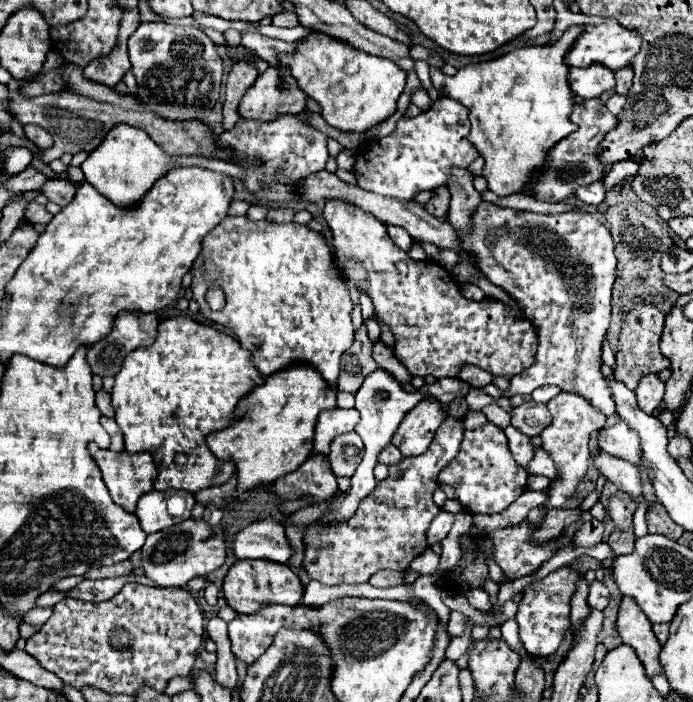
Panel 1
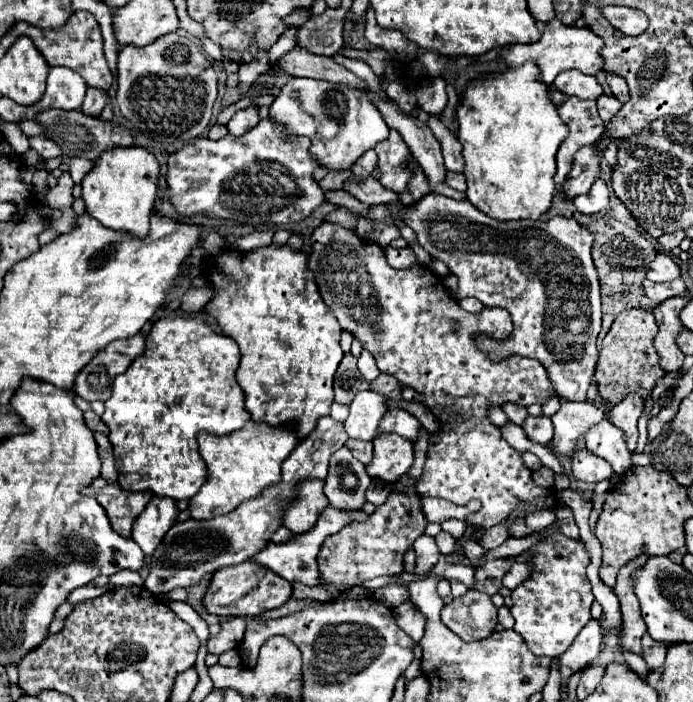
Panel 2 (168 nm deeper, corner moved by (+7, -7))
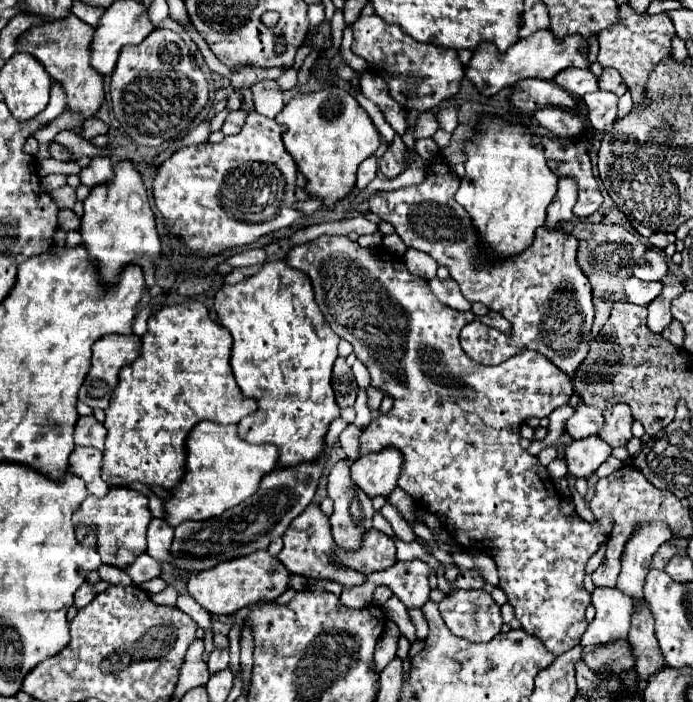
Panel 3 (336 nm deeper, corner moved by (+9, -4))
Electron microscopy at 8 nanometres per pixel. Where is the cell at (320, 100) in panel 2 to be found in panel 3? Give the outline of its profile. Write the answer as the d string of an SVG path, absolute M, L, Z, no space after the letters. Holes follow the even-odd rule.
M327 86L291 98L275 120L283 128L281 136L287 152L295 158L299 172L309 180L307 192L323 198L325 206L333 206L355 188L355 172L359 164L375 154L381 144L381 134L369 114L357 104L355 96L339 86Z

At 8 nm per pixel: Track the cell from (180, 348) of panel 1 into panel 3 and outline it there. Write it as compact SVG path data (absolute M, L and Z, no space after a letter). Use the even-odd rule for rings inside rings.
M183 302L161 308L149 318L149 328L141 338L141 356L121 368L119 384L105 410L105 428L109 430L105 442L103 480L109 486L123 486L131 482L175 488L185 476L185 440L195 424L211 420L217 424L237 424L241 418L257 410L257 402L241 394L231 372L231 334L221 324L209 318L201 302Z

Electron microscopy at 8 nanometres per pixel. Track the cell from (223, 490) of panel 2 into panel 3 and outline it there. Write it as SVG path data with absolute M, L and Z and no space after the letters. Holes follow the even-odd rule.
M199 422L187 436L187 468L181 484L171 490L171 498L165 502L165 520L175 528L185 520L207 520L223 514L227 508L241 504L247 496L253 496L259 488L259 482L277 466L277 448L273 444L251 446L237 436L237 424L219 426L215 422Z

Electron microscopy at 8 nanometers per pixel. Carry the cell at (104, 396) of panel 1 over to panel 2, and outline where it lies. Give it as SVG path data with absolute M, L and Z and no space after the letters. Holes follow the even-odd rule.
M85 411L83 413L83 419L85 419L85 425L91 429L91 431L99 431L103 435L109 435L107 431L107 425L101 421L101 417L97 417L93 411Z

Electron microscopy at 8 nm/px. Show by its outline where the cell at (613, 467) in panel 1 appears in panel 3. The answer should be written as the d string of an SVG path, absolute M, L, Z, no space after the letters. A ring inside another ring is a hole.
M599 436L573 440L565 450L565 462L569 474L577 478L591 476L609 456L611 456L611 448Z

